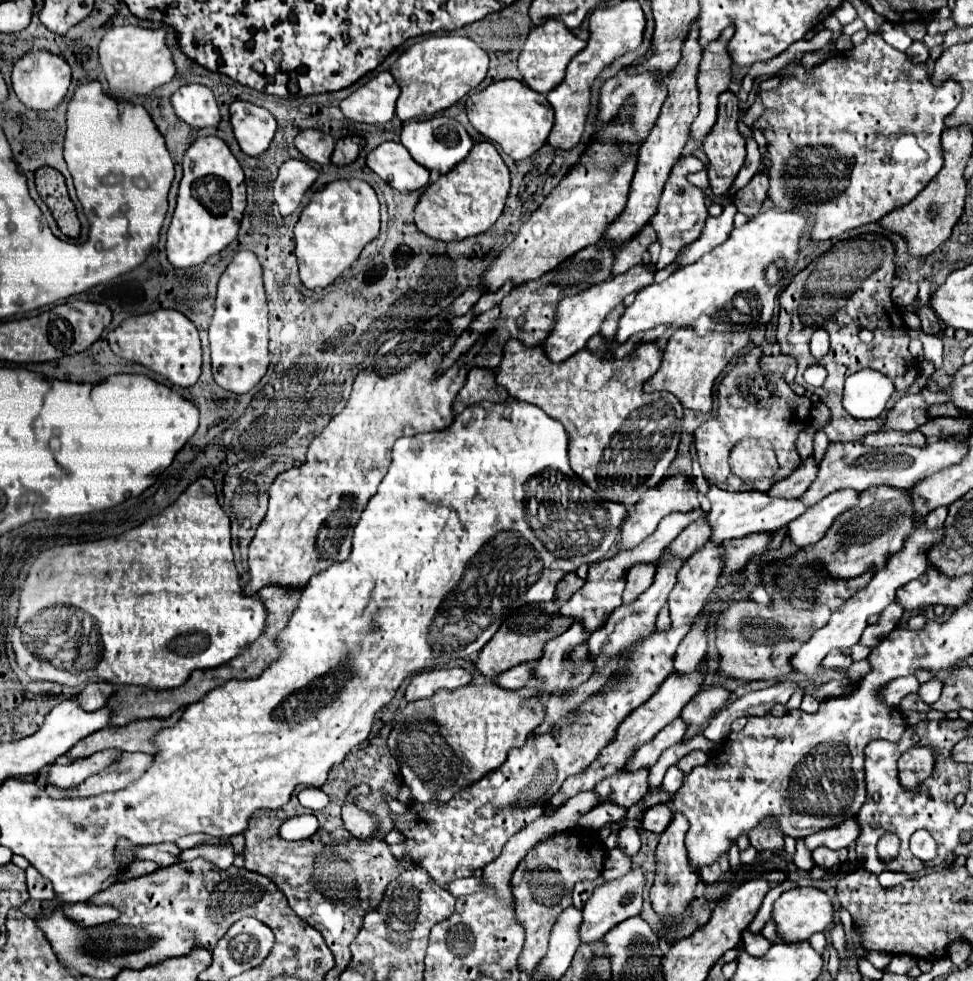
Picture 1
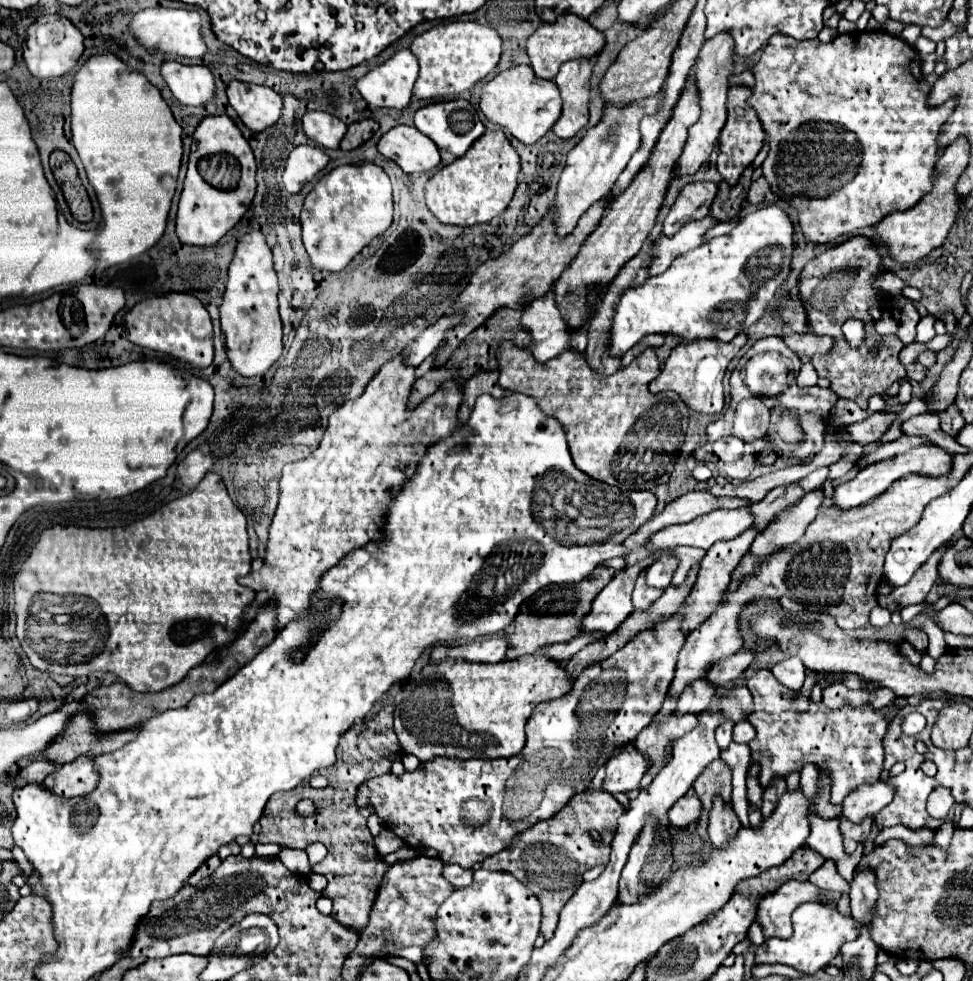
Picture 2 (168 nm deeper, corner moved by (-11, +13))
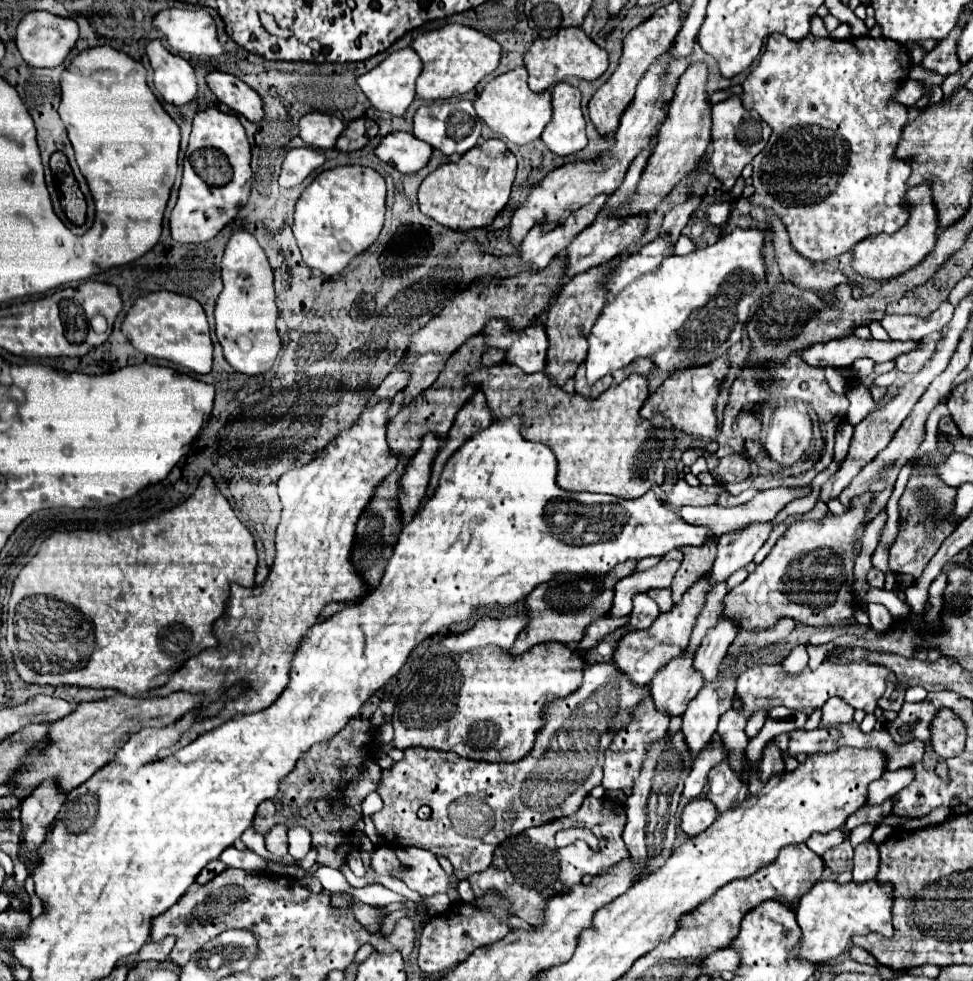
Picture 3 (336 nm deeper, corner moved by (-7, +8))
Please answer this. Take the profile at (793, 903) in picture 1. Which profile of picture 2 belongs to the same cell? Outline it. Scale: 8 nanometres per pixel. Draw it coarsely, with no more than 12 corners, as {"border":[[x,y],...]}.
{"border":[[786,881],[760,901],[756,921],[764,939],[788,939],[790,915],[822,901],[810,881]]}

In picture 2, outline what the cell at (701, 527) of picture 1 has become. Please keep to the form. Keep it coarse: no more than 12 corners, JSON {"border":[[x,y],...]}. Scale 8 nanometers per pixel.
{"border":[[662,555],[646,569],[646,583],[656,589],[670,585],[678,561]]}

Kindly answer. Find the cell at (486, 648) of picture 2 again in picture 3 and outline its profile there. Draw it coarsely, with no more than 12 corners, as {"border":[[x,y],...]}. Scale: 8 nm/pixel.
{"border":[[526,616],[478,620],[472,630],[450,636],[454,652],[494,646],[508,652]]}

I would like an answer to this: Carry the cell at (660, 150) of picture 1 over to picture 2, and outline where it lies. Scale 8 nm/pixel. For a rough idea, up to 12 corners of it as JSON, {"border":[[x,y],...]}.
{"border":[[694,79],[650,161],[554,285],[570,329],[650,235],[688,129]]}

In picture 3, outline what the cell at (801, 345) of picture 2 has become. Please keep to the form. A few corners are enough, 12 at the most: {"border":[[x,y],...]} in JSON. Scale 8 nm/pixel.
{"border":[[846,336],[796,354],[816,368],[846,368],[858,358],[888,362],[920,342]]}

